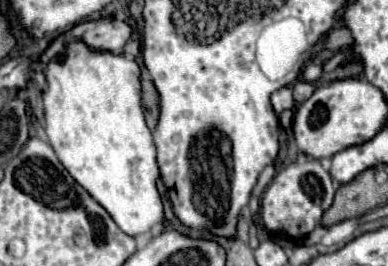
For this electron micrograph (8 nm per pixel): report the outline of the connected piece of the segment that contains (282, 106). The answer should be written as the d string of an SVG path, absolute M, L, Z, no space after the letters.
M282 87L282 89L274 91L272 97L270 97L270 103L272 103L272 107L274 107L274 111L276 111L278 115L280 115L282 111L286 111L286 109L294 109L292 91L290 91L288 87Z

